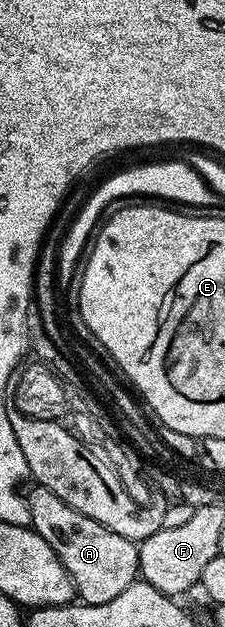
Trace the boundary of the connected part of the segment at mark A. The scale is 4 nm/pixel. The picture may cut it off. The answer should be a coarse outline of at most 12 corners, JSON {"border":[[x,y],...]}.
{"border":[[47,487],[27,494],[84,605],[138,581],[138,543],[103,528]]}

